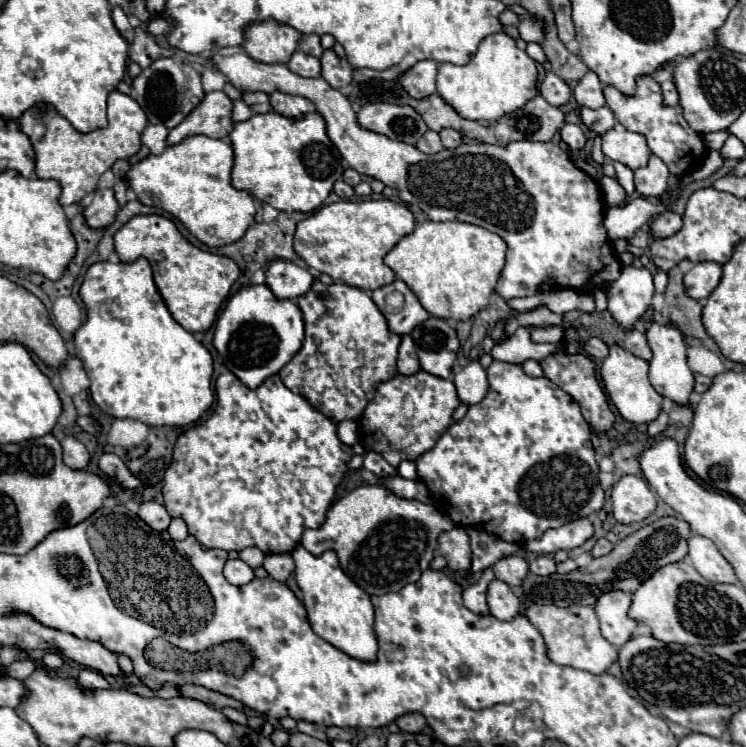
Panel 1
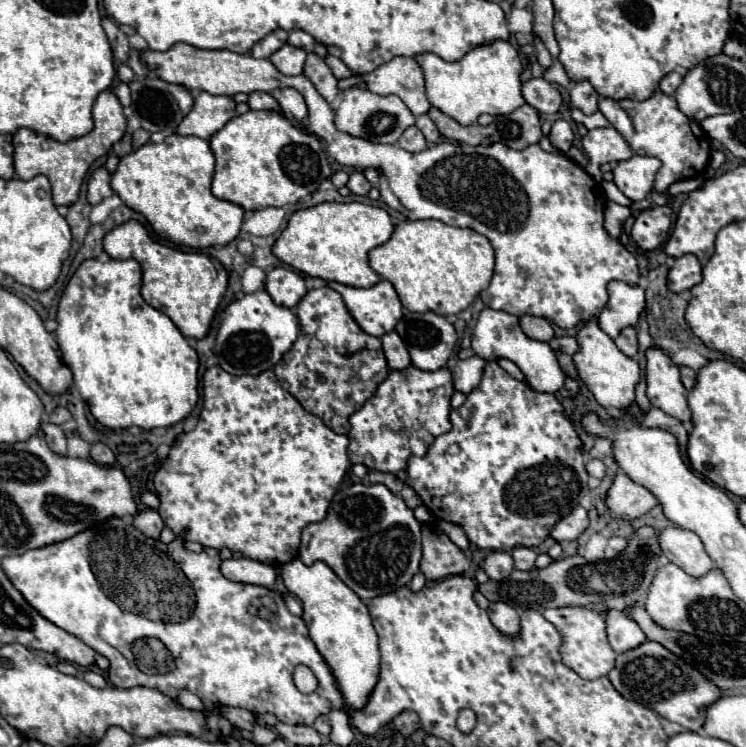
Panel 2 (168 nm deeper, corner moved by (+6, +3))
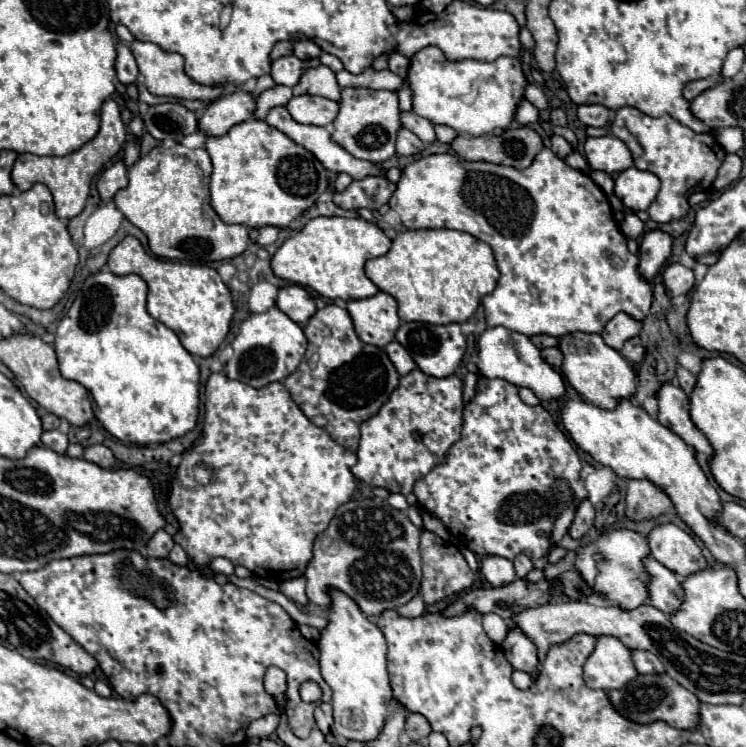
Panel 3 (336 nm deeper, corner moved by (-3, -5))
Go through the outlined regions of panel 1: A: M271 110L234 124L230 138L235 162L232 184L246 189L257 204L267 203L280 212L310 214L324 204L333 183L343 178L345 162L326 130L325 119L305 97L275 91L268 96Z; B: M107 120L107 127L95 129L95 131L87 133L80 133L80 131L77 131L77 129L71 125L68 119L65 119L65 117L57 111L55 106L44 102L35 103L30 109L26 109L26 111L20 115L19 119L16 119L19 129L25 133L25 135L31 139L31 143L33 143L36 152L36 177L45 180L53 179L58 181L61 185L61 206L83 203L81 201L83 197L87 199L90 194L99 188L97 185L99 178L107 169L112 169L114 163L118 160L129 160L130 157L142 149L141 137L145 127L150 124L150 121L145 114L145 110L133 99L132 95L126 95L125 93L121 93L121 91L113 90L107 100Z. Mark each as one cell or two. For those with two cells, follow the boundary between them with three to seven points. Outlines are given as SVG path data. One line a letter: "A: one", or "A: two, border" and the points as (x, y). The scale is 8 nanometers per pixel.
A: two, border (271, 110), (287, 117), (300, 117), (308, 112), (315, 112)
B: one

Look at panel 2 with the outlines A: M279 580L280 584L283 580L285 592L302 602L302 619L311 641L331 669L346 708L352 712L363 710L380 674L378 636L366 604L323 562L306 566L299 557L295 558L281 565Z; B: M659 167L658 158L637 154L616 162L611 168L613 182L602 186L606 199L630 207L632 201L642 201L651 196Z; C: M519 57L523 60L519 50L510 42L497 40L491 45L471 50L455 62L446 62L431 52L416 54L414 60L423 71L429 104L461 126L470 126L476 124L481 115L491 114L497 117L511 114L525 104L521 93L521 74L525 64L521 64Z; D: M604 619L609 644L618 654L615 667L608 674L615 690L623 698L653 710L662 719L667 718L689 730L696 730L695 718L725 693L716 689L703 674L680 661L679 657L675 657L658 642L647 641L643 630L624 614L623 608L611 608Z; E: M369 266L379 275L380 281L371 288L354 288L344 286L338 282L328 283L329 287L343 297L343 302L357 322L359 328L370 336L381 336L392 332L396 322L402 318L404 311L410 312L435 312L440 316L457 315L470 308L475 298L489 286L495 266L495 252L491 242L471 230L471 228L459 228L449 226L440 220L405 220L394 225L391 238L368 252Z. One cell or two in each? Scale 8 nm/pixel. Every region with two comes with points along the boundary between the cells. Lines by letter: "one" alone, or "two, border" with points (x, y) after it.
A: one
B: two, border (611, 184), (622, 193), (632, 200)
C: one
D: two, border (646, 641), (632, 649), (618, 655)
E: two, border (380, 279), (386, 279), (390, 283), (404, 310)

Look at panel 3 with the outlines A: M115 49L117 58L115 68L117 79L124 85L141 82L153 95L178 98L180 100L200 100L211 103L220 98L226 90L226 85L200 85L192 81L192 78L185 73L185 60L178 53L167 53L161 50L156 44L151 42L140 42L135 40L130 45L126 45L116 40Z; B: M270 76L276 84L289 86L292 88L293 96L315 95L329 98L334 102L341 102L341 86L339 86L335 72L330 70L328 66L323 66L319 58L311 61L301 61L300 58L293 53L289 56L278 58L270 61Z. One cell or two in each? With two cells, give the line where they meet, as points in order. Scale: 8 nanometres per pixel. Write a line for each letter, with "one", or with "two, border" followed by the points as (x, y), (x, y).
A: two, border (129, 45), (135, 62), (141, 79)
B: two, border (320, 62), (318, 65), (310, 67), (292, 88)

